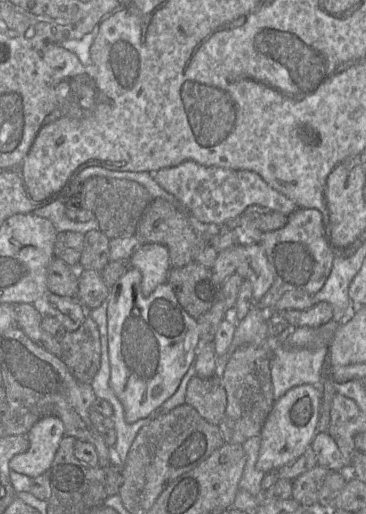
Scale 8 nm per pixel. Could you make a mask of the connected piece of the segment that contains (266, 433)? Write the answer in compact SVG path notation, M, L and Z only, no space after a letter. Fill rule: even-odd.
M311 384L295 386L275 401L261 429L261 447L256 468L263 472L278 470L301 456L311 445L317 433L320 391Z

